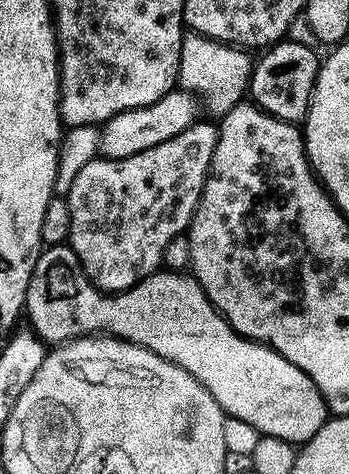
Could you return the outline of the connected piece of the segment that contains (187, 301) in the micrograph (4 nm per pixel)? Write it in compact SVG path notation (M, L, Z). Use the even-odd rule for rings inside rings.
M69 245L46 246L34 265L24 310L27 315L30 313L29 325L35 335L46 344L73 342L75 338L101 332L156 352L156 356L187 370L216 400L216 404L220 404L223 414L250 424L259 435L278 437L291 444L305 444L327 422L326 400L309 376L300 372L296 364L284 360L284 356L277 354L271 346L237 334L210 303L198 279L189 273L162 268L132 288L113 294L98 289L87 278Z

